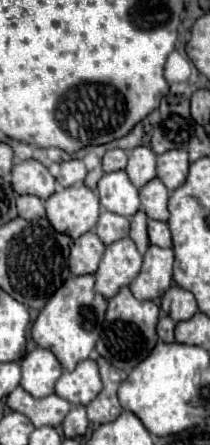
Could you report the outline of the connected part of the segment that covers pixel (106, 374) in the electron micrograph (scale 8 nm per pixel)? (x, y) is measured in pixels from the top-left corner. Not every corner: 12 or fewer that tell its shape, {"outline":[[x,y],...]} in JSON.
{"outline":[[100,362],[104,388],[88,406],[92,424],[118,418],[122,406],[116,390],[118,370]]}

